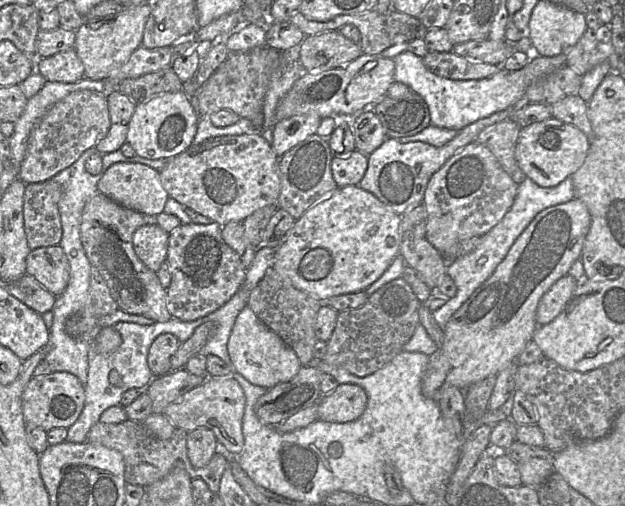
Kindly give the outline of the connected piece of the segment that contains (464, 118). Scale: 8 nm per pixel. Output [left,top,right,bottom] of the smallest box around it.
[373,43,566,147]

